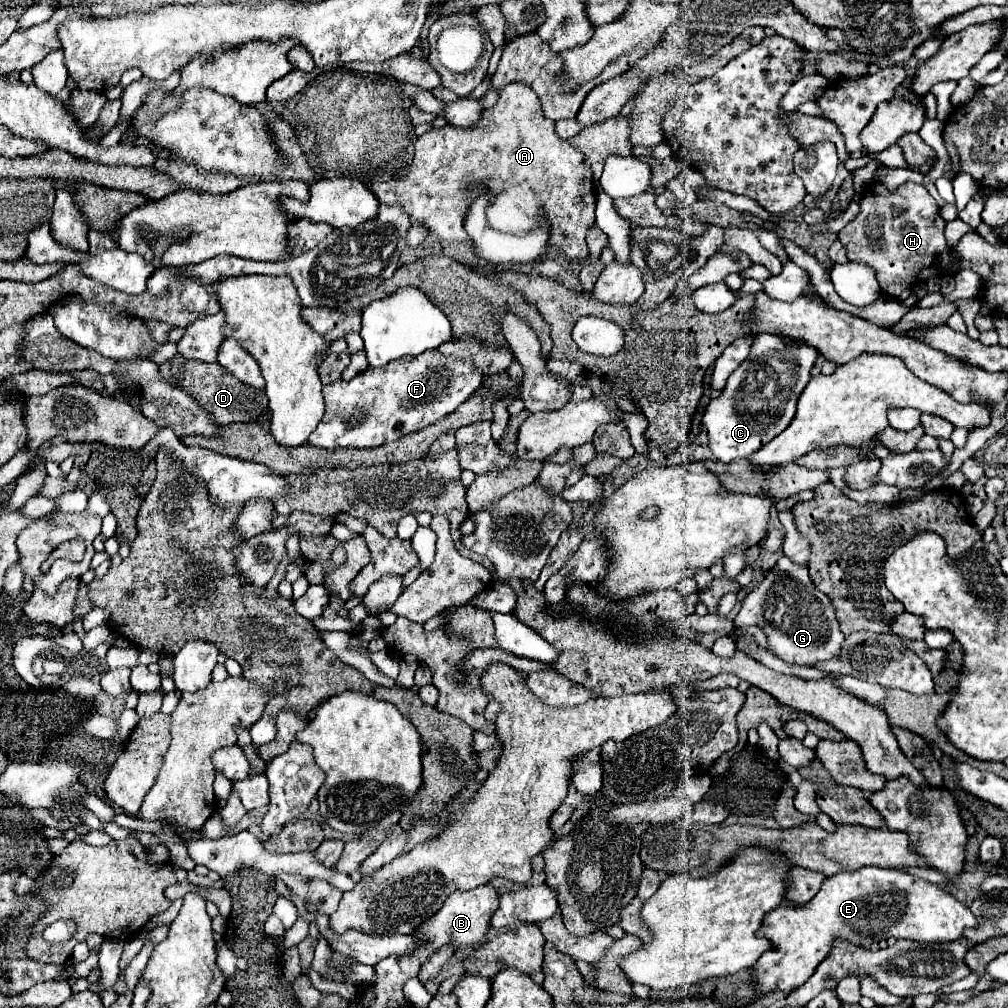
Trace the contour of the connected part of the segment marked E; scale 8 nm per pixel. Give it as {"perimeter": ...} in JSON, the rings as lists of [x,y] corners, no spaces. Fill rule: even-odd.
{"perimeter":[[[862,867],[856,871],[840,871],[826,877],[822,889],[810,903],[798,909],[776,907],[766,913],[756,935],[768,939],[770,949],[764,951],[752,967],[754,983],[760,995],[792,993],[812,977],[816,967],[832,949],[836,937],[860,947],[874,945],[888,937],[920,943],[944,943],[960,939],[962,931],[974,925],[976,917],[972,911],[934,883],[898,869]]]}

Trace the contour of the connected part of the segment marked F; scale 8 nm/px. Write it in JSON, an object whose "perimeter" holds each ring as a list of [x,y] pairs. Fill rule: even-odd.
{"perimeter":[[[424,351],[416,357],[400,357],[382,367],[368,367],[354,379],[338,379],[324,385],[326,413],[308,443],[336,447],[378,447],[408,433],[420,431],[452,413],[482,385],[482,371],[472,361],[442,357],[438,351]]]}

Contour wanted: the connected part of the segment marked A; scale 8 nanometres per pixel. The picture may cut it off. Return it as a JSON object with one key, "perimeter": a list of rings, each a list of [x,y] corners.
{"perimeter":[[[510,83],[502,87],[498,95],[496,105],[492,109],[484,109],[474,127],[444,125],[442,129],[432,129],[418,137],[414,145],[414,161],[402,171],[378,173],[368,185],[370,191],[382,205],[400,205],[410,215],[412,223],[424,225],[432,237],[448,243],[470,243],[470,237],[464,231],[466,211],[476,197],[492,193],[494,199],[486,207],[488,225],[492,229],[514,235],[530,233],[538,221],[544,219],[550,225],[550,247],[556,247],[568,259],[586,259],[590,255],[586,235],[588,231],[596,229],[594,214],[597,193],[593,191],[595,187],[590,161],[586,161],[582,153],[576,153],[574,147],[566,145],[566,141],[554,133],[554,121],[544,117],[540,99],[532,87],[524,83]]]}

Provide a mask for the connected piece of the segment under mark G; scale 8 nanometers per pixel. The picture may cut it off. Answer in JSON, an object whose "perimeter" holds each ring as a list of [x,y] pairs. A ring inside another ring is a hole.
{"perimeter":[[[780,557],[776,567],[770,569],[758,587],[746,595],[734,625],[762,625],[770,639],[770,653],[796,665],[812,665],[816,661],[838,657],[844,641],[830,599],[814,589],[808,569],[796,565],[788,557]]]}

